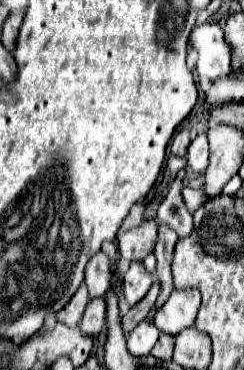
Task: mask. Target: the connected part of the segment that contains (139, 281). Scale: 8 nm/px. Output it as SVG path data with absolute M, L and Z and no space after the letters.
M142 261L130 263L130 267L124 275L124 281L122 281L122 293L128 301L128 305L134 307L150 291L152 283L154 283L154 277L152 277L152 273L146 271Z

